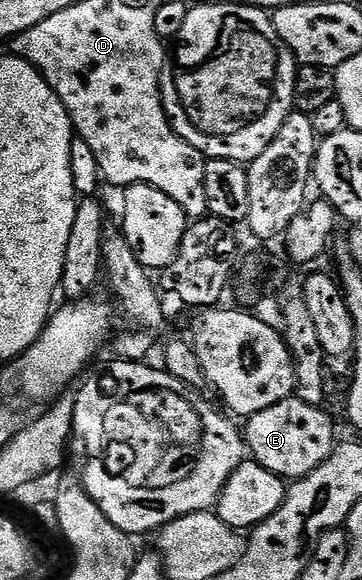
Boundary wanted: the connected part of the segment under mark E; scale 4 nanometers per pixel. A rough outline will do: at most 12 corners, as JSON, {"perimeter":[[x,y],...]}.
{"perimeter":[[292,397],[246,420],[250,458],[284,481],[337,446],[322,406]]}

